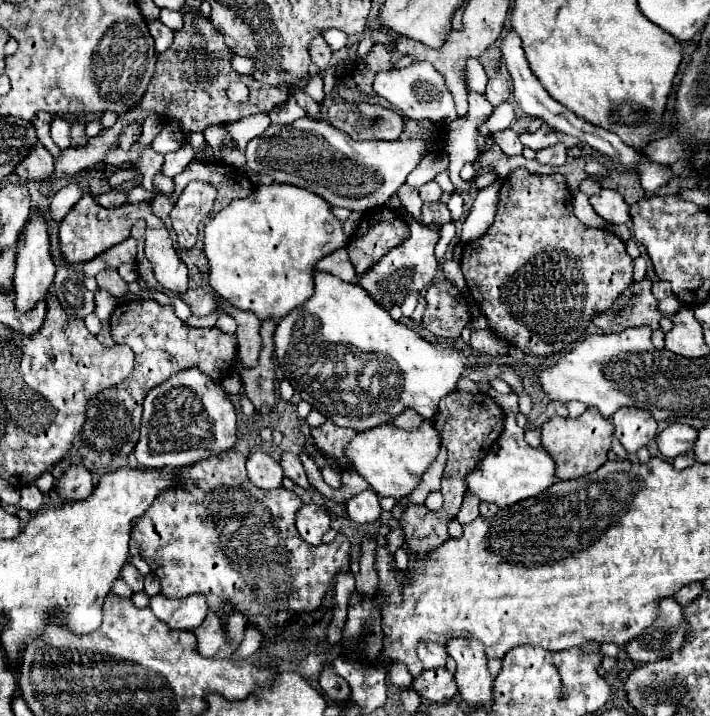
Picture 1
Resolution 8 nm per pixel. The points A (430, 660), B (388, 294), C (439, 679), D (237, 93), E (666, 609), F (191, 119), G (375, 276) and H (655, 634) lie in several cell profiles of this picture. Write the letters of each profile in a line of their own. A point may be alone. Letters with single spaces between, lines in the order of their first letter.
A
B G
C
D
E H
F

